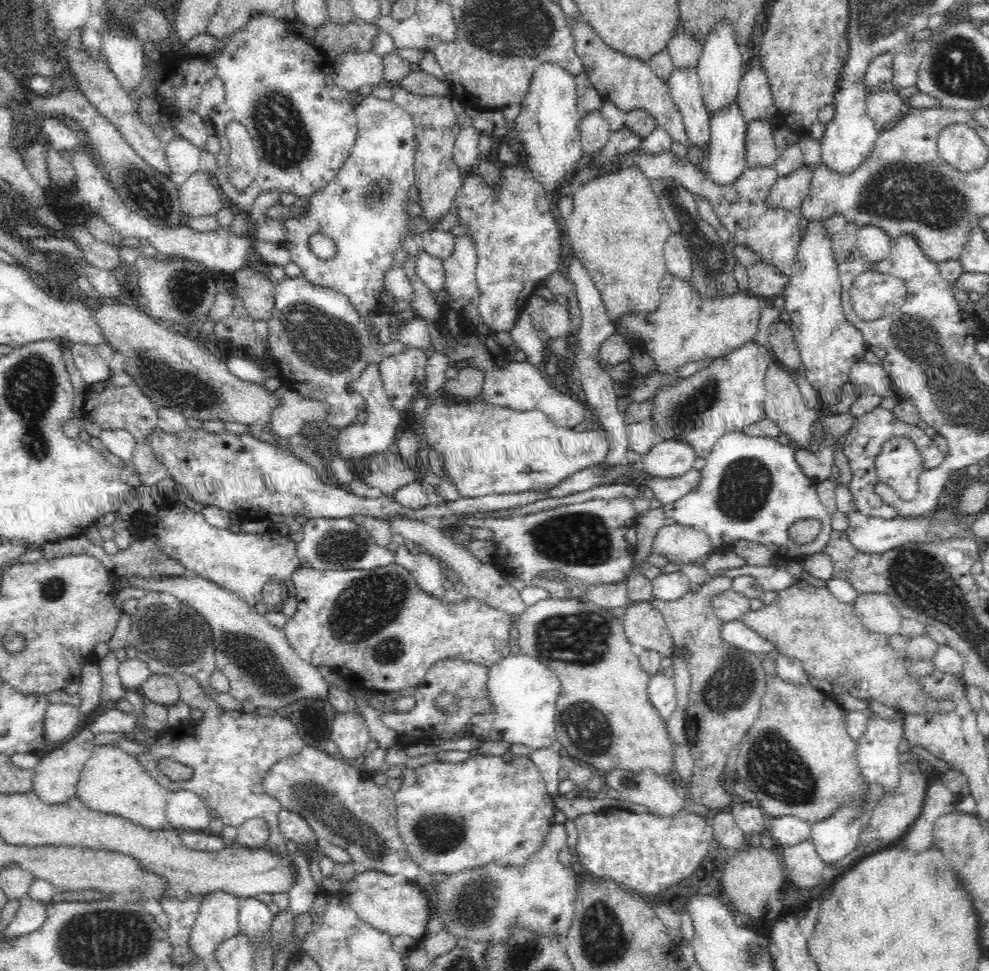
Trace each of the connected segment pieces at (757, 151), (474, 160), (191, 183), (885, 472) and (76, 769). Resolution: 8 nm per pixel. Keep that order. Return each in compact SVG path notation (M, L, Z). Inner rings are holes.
M756 119L747 123L745 162L747 169L775 166L780 149L776 148L774 141L774 128L767 120Z
M473 126L461 128L456 136L453 160L463 175L476 169L481 153L478 146L480 132Z
M199 171L188 177L179 187L180 205L187 217L215 216L222 208L232 207L206 173Z
M893 436L876 455L877 482L887 484L902 500L914 500L918 494L918 476L924 472L922 456L916 444L906 436Z
M81 728L70 739L63 741L61 745L47 754L42 754L38 766L33 773L33 792L44 803L62 804L68 802L73 797L77 797L77 785L80 780L80 772L86 764L86 760L92 756L95 735L88 729Z

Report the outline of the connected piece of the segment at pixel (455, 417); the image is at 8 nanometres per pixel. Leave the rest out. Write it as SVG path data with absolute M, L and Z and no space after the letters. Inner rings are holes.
M432 396L429 399L429 407L426 410L425 417L423 419L423 436L424 436L424 448L430 446L436 451L440 462L443 464L443 471L446 472L448 480L454 483L459 496L462 498L478 498L478 496L488 496L490 494L516 494L516 492L528 492L528 490L545 490L546 488L552 488L552 486L558 486L564 478L572 476L574 472L580 472L582 469L588 468L592 465L598 465L600 462L606 460L609 454L609 446L607 440L607 434L605 430L597 428L592 431L569 428L558 428L554 423L547 419L547 416L540 411L526 411L518 412L506 407L496 407L490 403L486 403L480 399L469 400L467 402L452 402L450 400L444 400L444 397Z

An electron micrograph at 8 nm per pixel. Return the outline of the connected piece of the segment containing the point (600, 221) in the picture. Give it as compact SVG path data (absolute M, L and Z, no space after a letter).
M634 164L608 170L574 194L574 212L565 220L574 254L600 289L606 313L616 325L626 312L648 314L661 304L660 283L667 273L663 251L673 232L651 184Z

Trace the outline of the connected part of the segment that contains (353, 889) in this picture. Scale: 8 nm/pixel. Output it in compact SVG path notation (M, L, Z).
M361 870L352 880L343 884L345 900L360 920L367 922L373 928L380 930L394 938L397 936L412 936L425 938L427 926L432 919L431 902L428 891L413 884L398 884L394 878L386 873L374 870Z

